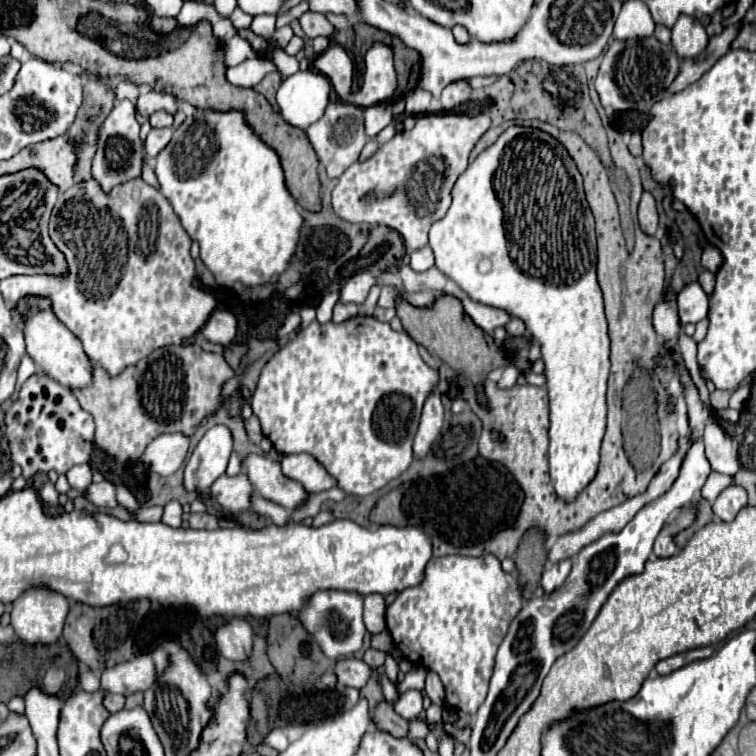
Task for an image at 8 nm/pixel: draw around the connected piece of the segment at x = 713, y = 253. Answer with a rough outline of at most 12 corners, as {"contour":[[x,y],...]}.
{"contour":[[707,246],[701,256],[705,270],[717,274],[723,264],[721,252]]}

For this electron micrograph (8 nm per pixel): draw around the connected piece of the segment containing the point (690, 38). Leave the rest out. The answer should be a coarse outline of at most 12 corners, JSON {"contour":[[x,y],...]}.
{"contour":[[681,14],[673,26],[671,46],[679,58],[705,50],[703,24]]}

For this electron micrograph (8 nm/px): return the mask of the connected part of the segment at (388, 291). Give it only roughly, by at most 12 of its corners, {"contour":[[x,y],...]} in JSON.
{"contour":[[385,286],[377,306],[393,308],[401,296],[397,288]]}

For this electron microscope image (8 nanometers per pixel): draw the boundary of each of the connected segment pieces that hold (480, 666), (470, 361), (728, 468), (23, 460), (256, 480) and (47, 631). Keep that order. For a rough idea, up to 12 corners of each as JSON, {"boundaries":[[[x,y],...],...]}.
{"boundaries":[[[493,554],[443,556],[385,610],[475,714],[525,598]],[[399,298],[407,334],[473,386],[495,368],[533,368],[483,334],[461,302]],[[715,422],[705,426],[705,454],[715,472],[740,469],[731,436]],[[33,374],[7,406],[23,476],[89,460],[93,418]],[[247,454],[255,492],[287,510],[307,498],[299,482],[269,456]],[[27,590],[13,602],[11,626],[27,644],[61,636],[69,600]]]}

